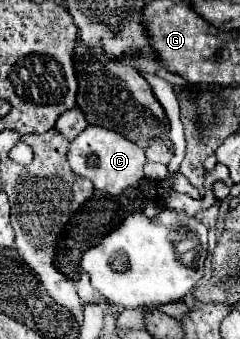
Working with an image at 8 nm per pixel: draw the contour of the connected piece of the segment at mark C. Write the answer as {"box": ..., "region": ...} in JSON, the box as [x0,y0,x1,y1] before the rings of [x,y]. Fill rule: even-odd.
{"box":[67,125,145,195],"region":[[[87,125],[85,131],[81,131],[69,147],[67,153],[69,165],[71,169],[81,175],[87,177],[95,189],[111,193],[111,195],[119,195],[121,191],[125,191],[127,187],[135,187],[141,179],[143,179],[143,165],[145,165],[145,151],[131,143],[129,139],[125,139],[123,135],[105,129],[105,127],[95,127],[95,125]],[[89,157],[97,157],[95,165],[87,165]]]}

